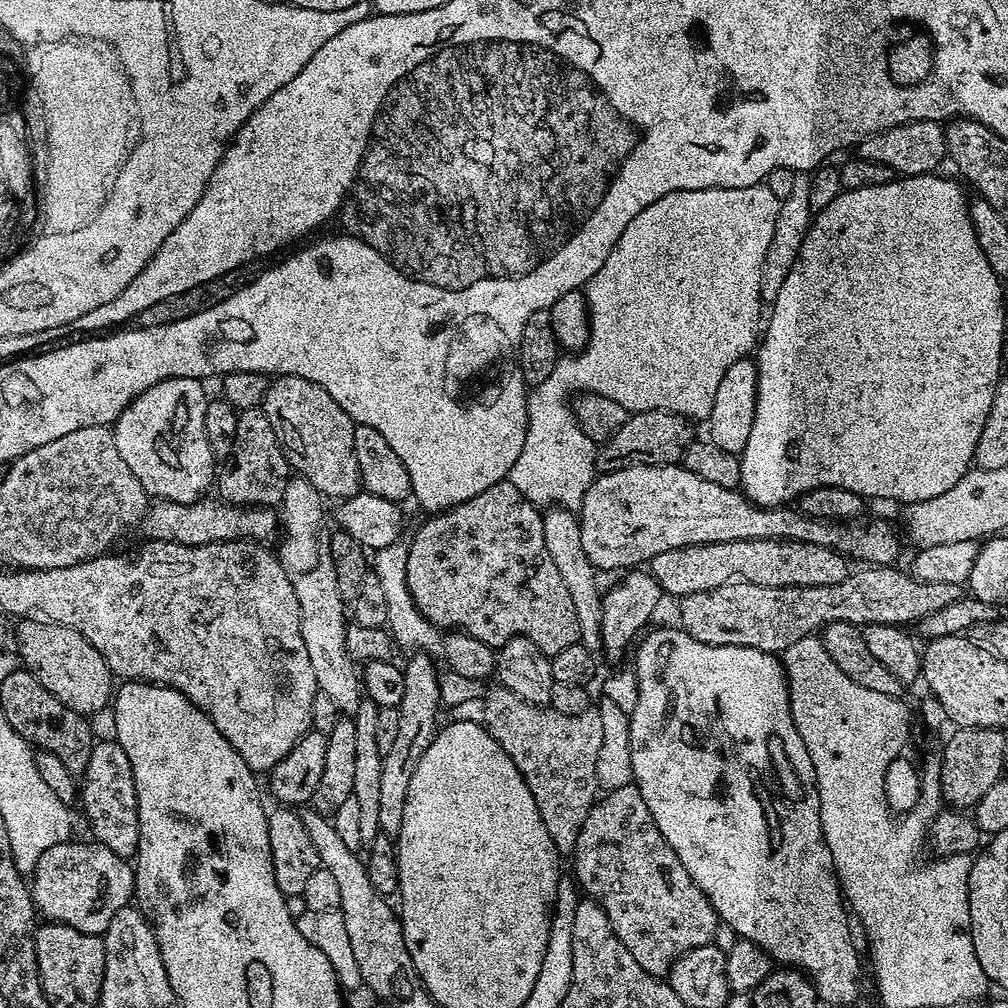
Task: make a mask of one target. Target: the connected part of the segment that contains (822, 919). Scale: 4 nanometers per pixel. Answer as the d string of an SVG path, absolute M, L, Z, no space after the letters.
M679 626L656 628L640 642L634 648L638 700L630 715L630 762L632 779L650 810L650 818L654 818L654 826L662 830L662 838L670 842L670 850L678 854L678 862L686 866L686 874L694 878L698 890L706 894L723 927L725 924L736 931L739 939L757 944L777 965L803 969L823 1003L824 1000L828 1004L854 1003L860 992L860 956L852 945L852 928L848 925L850 912L836 878L836 867L826 846L826 838L822 834L814 762L810 762L806 742L802 742L802 734L798 734L794 726L792 707L788 701L788 678L781 657L750 646L716 646L698 642L698 638L690 638L690 634Z

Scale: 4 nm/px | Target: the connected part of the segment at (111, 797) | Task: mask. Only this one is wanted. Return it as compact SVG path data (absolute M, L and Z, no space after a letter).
M93 743L90 762L82 777L82 804L83 800L84 812L92 823L93 834L96 835L93 837L114 850L114 854L125 858L135 857L140 841L138 798L134 790L130 758L126 758L126 750L122 750L120 744Z

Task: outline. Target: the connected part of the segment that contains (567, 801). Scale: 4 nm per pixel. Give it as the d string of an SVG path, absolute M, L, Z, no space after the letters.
M493 686L488 693L483 693L482 699L485 706L483 725L496 739L498 746L502 746L506 754L510 754L526 786L530 786L530 794L534 794L538 814L542 814L546 834L550 834L550 842L554 842L557 852L561 854L575 853L582 822L586 822L586 814L590 814L598 799L596 771L598 750L602 746L602 718L599 707L589 706L582 710L582 714L558 714L550 706L531 704L514 694L514 690L499 686Z

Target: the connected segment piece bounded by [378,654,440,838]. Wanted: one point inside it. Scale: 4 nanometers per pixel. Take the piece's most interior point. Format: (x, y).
(417, 727)

